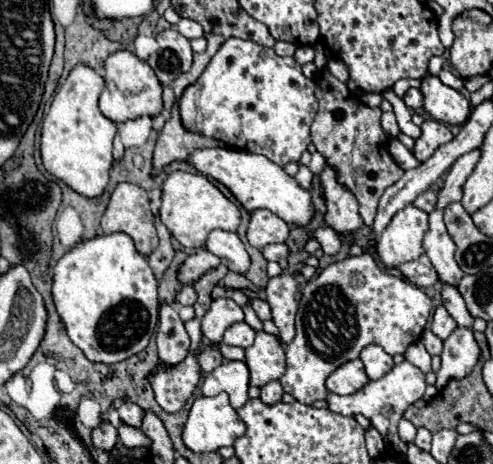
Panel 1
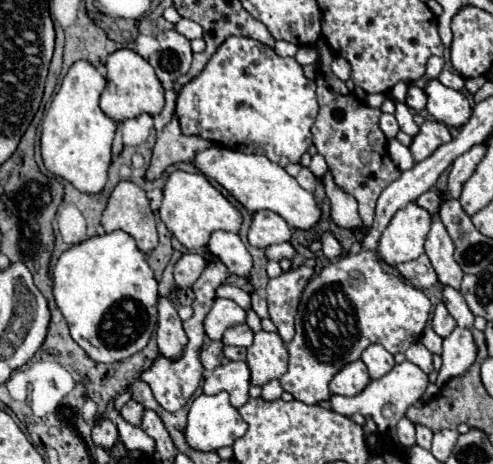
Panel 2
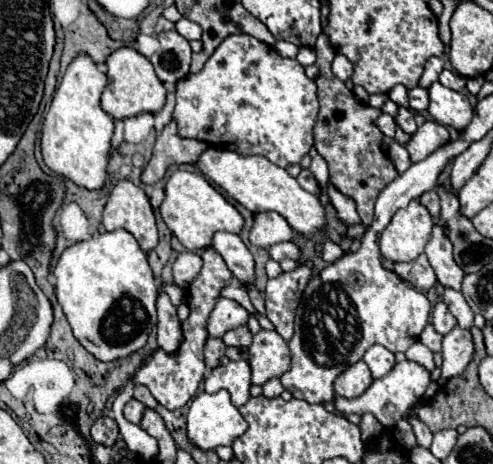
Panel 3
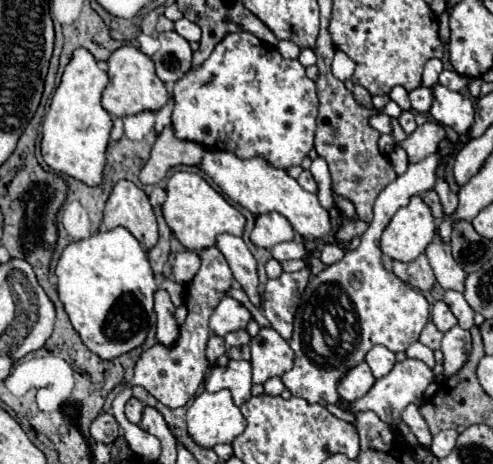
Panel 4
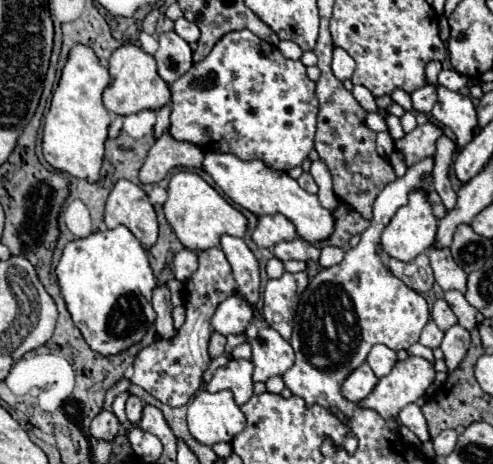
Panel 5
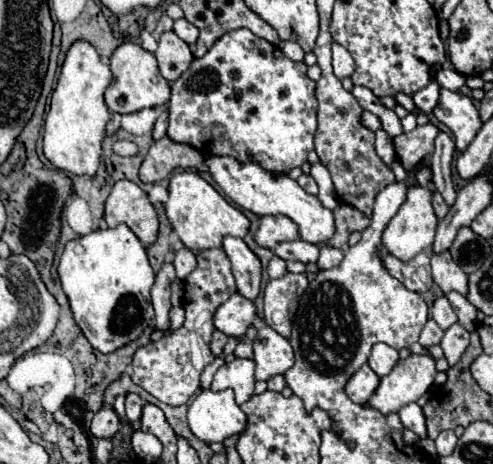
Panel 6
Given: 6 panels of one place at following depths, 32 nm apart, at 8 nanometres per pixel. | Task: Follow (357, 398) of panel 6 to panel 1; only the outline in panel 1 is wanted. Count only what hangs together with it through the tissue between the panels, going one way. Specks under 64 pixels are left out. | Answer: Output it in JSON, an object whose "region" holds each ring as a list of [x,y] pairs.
{"region":[[[352,360],[340,366],[338,370],[334,370],[326,380],[326,386],[334,394],[354,394],[366,382],[368,382],[368,376],[366,376],[364,364],[360,360]]]}

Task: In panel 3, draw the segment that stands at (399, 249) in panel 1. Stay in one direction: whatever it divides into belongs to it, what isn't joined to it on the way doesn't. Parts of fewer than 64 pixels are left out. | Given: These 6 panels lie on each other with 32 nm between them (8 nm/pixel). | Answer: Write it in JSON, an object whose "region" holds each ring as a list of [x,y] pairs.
{"region":[[[412,200],[406,208],[398,210],[392,222],[380,236],[382,256],[390,262],[412,262],[428,244],[434,228],[434,218],[420,200]]]}

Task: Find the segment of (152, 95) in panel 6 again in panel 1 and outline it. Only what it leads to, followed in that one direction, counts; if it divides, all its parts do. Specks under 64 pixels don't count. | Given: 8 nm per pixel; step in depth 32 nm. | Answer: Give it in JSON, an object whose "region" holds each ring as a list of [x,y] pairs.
{"region":[[[128,50],[114,52],[104,62],[106,86],[100,96],[100,110],[106,118],[120,124],[138,116],[156,116],[162,112],[162,84],[156,80],[150,64]]]}

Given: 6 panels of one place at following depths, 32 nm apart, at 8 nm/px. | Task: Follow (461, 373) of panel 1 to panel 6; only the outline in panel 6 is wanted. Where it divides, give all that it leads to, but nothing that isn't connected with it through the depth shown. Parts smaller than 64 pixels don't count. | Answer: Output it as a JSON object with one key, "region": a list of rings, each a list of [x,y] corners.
{"region":[[[458,322],[452,324],[452,326],[446,330],[446,334],[444,334],[440,346],[442,346],[444,356],[448,358],[450,366],[454,366],[454,364],[460,360],[460,356],[462,356],[464,350],[468,348],[468,342],[470,342],[468,330],[462,328]]]}

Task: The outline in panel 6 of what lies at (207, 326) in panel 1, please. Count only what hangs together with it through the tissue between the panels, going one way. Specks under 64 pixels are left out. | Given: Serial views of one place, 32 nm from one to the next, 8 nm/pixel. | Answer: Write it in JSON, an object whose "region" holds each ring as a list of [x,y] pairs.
{"region":[[[236,292],[216,310],[214,326],[228,336],[244,338],[254,318],[256,318],[256,304]]]}

